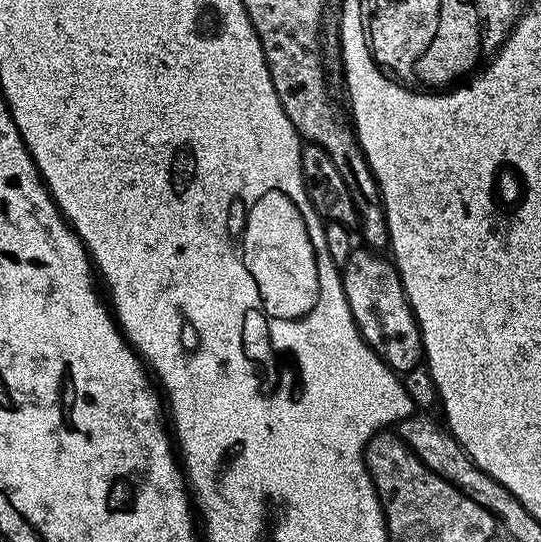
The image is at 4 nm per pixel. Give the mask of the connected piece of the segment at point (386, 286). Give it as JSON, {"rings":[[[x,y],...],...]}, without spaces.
{"rings":[[[363,249],[365,251],[353,251],[346,261],[345,267],[340,268],[341,288],[345,294],[347,305],[351,309],[351,317],[355,321],[355,325],[359,329],[361,336],[367,341],[367,345],[377,354],[380,359],[393,371],[398,373],[406,373],[405,371],[413,371],[417,366],[423,363],[423,348],[421,345],[421,330],[417,324],[415,313],[409,304],[407,293],[403,289],[403,281],[401,280],[401,272],[388,258],[385,259],[383,254],[376,253],[371,249]]]}

